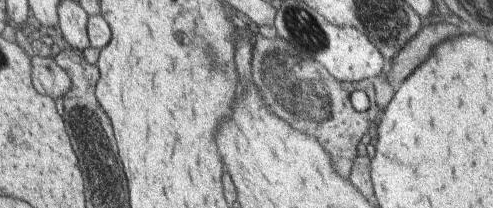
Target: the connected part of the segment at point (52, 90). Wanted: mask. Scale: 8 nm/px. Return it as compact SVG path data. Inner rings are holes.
M36 56L31 58L31 78L39 94L64 99L71 90L70 76L53 59Z

